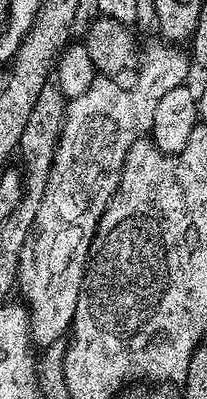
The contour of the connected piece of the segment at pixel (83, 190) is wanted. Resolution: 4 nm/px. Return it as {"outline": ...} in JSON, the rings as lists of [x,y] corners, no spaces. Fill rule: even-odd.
{"outline":[[[156,41],[139,55],[137,84],[134,87],[120,87],[113,77],[94,78],[85,92],[68,100],[65,109],[65,124],[55,149],[51,173],[39,213],[35,213],[35,225],[23,241],[23,253],[19,253],[16,290],[29,309],[29,333],[34,344],[47,348],[53,341],[66,337],[73,325],[75,305],[79,305],[79,289],[83,285],[85,267],[89,263],[89,250],[97,232],[99,221],[123,177],[123,165],[131,145],[139,138],[148,136],[155,121],[155,108],[161,98],[176,87],[182,86],[191,72],[191,59],[180,46],[165,41]]]}

